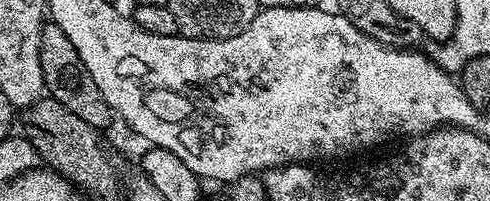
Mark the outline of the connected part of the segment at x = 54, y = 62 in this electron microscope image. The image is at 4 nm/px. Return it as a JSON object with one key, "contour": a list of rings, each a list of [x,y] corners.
{"contour":[[[53,24],[44,25],[43,39],[41,40],[41,76],[46,93],[55,98],[69,112],[73,112],[80,120],[85,120],[93,129],[100,132],[106,131],[105,128],[113,119],[111,105],[101,96],[101,88],[97,88],[89,68],[81,64],[81,56],[77,56],[77,48],[69,41],[69,36],[61,32]]]}

